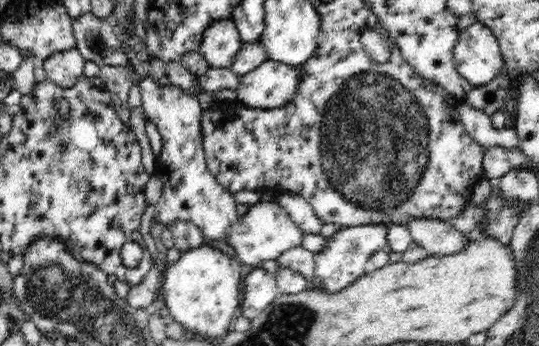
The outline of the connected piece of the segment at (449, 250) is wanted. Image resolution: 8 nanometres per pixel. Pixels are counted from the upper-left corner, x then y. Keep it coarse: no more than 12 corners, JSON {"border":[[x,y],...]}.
{"border":[[412,218],[413,241],[432,256],[472,242],[448,221]]}

